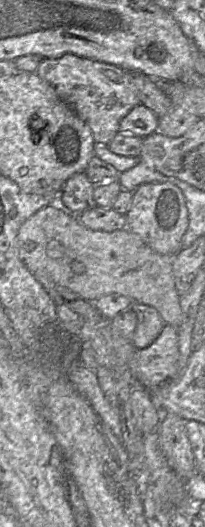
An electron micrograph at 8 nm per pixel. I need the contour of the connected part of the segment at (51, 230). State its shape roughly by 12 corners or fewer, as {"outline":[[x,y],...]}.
{"outline":[[60,205],[29,217],[18,256],[89,302],[120,294],[183,321],[174,256]]}

